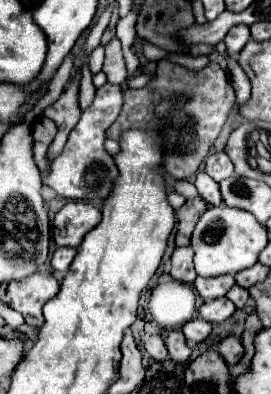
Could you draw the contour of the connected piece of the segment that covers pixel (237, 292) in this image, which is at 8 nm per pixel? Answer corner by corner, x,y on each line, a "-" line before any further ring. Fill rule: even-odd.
235,284
235,286
227,292
227,298
229,298
237,308
243,308
245,302
247,302
247,298
249,298
249,292
247,292
245,288
241,288
241,286

